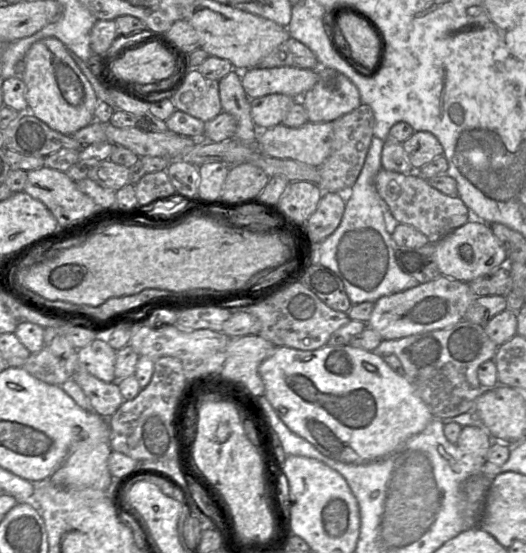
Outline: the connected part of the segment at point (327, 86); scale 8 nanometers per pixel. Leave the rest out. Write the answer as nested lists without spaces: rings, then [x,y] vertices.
[[[318,67],[316,84],[302,97],[308,122],[333,122],[361,105],[357,87],[341,72]]]

